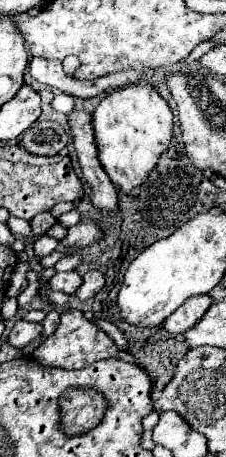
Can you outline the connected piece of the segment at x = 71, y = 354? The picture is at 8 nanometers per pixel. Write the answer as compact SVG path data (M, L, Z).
M63 310L61 314L61 324L59 328L33 352L33 358L43 364L43 366L59 366L63 370L79 370L85 368L97 360L113 358L117 356L117 346L115 342L95 324L91 322L83 312L79 310Z

